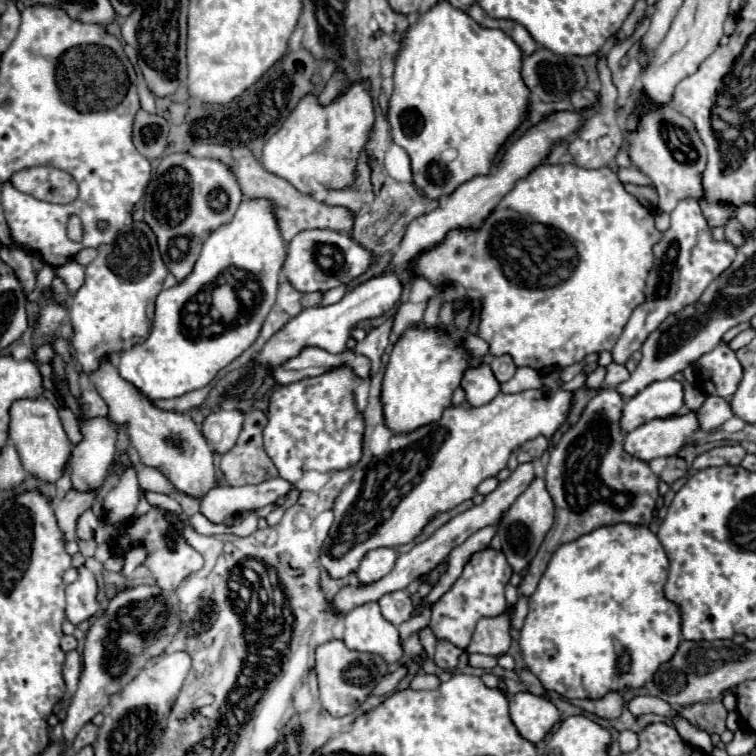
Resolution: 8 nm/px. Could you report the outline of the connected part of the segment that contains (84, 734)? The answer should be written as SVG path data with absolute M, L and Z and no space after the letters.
M90 721L90 723L86 723L82 729L80 729L80 733L76 735L76 739L74 739L74 751L80 751L82 747L86 747L86 745L92 745L94 743L94 739L96 739L96 731L98 731L98 727Z

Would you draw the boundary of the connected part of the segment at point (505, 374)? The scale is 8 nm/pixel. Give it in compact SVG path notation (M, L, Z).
M510 355L492 357L492 359L490 359L490 367L492 367L492 371L494 371L494 375L496 375L496 379L498 379L500 383L510 381L510 379L514 377L516 369L518 369L518 367L514 365L514 361L512 361Z

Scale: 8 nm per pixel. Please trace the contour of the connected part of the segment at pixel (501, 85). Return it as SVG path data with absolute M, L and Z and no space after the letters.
M438 1L434 7L420 13L400 41L402 49L396 57L394 91L388 105L392 139L410 155L414 185L422 189L426 197L438 199L440 195L450 195L468 179L486 175L502 143L524 119L528 87L524 87L520 79L522 51L504 31L478 25L464 9L452 7L448 1Z

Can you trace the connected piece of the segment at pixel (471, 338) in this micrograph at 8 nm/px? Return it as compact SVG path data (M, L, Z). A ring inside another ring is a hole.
M468 335L464 339L464 347L468 349L468 355L470 357L484 357L488 355L488 343L482 339L482 337L476 337L476 335Z

